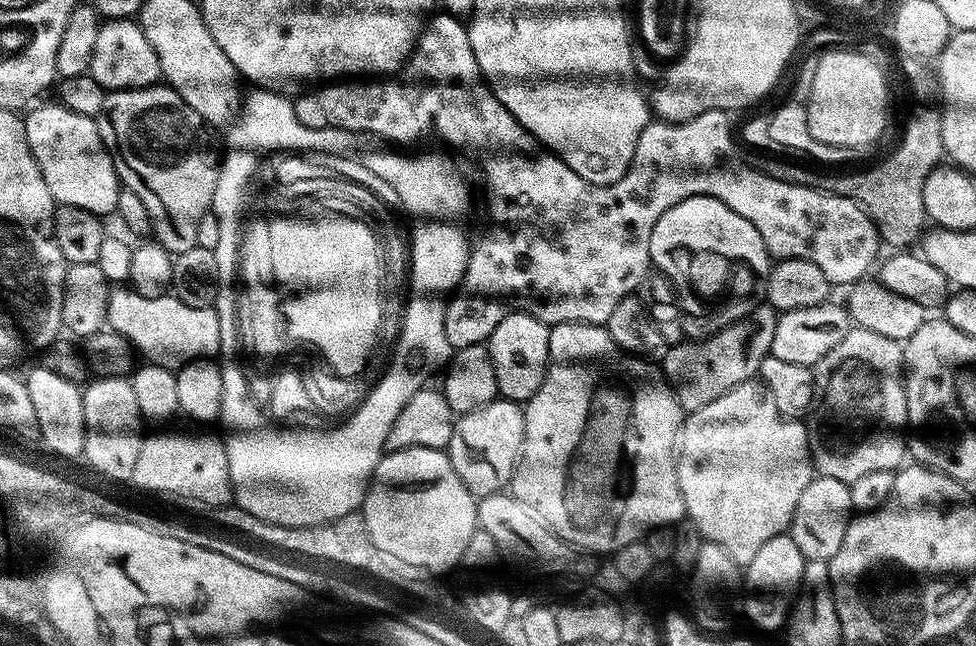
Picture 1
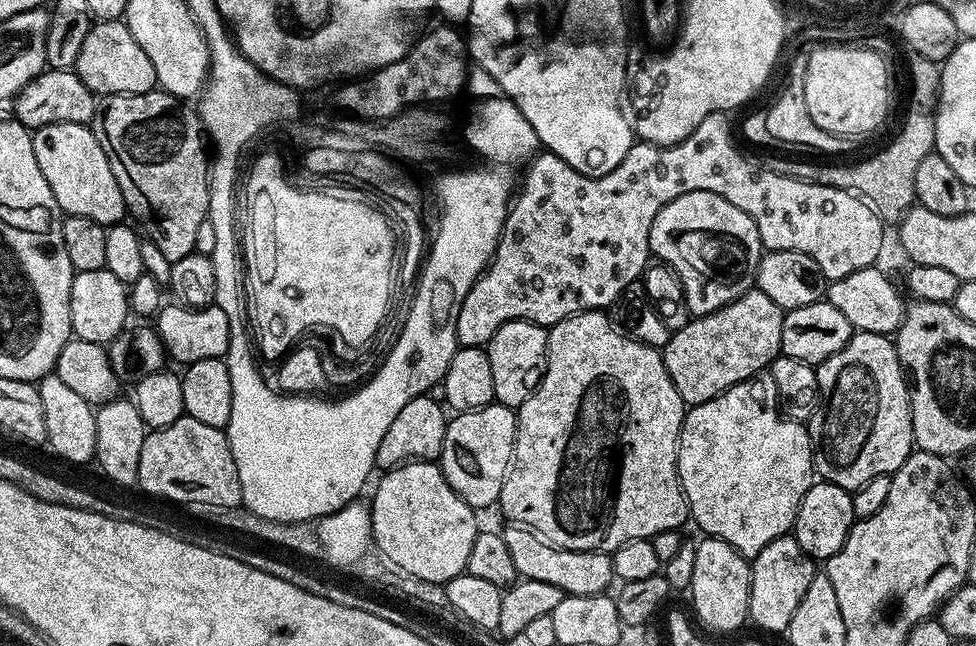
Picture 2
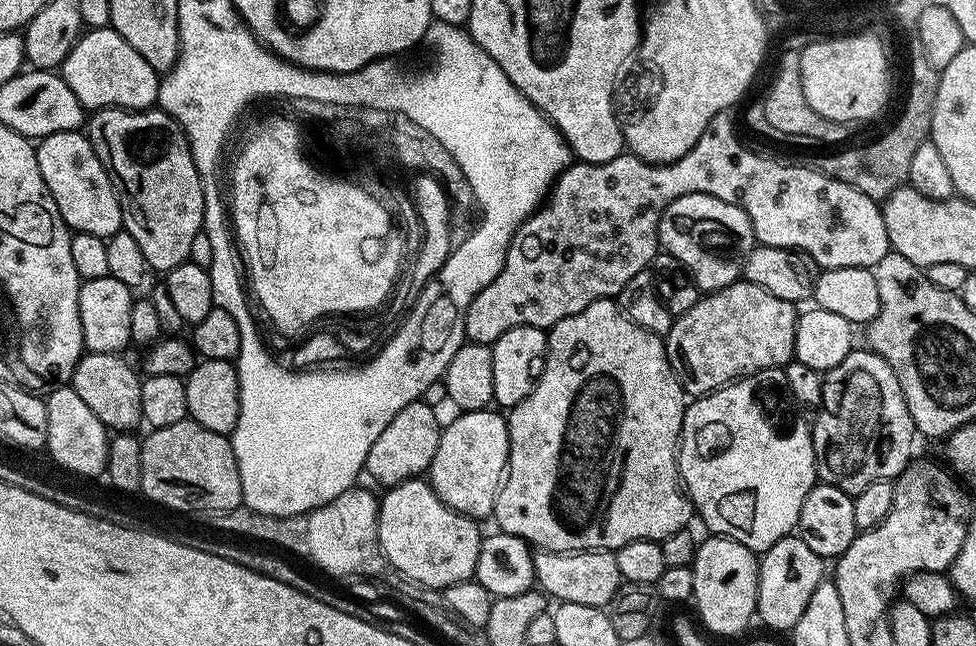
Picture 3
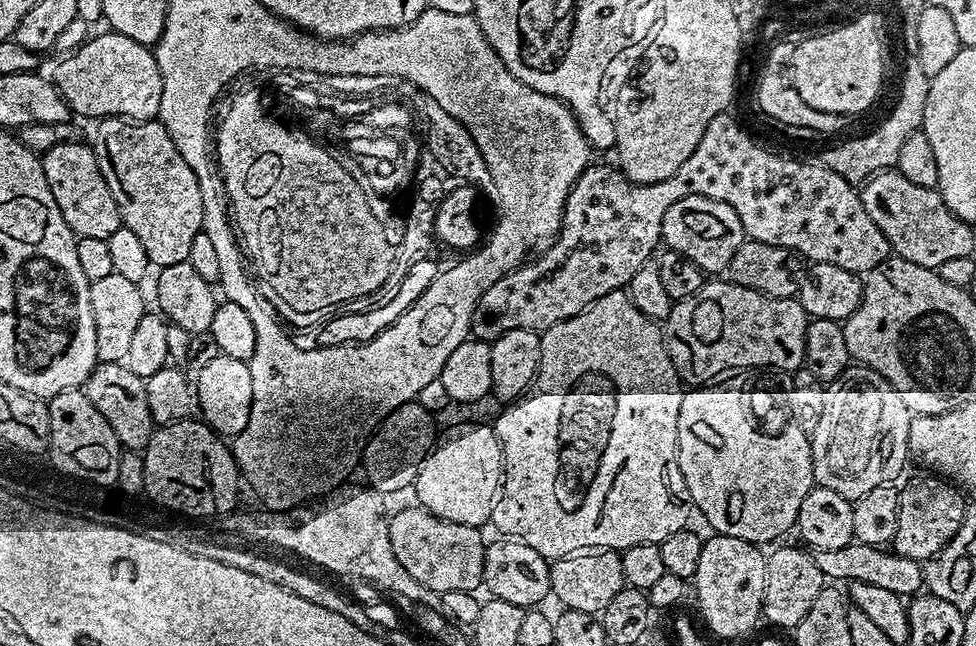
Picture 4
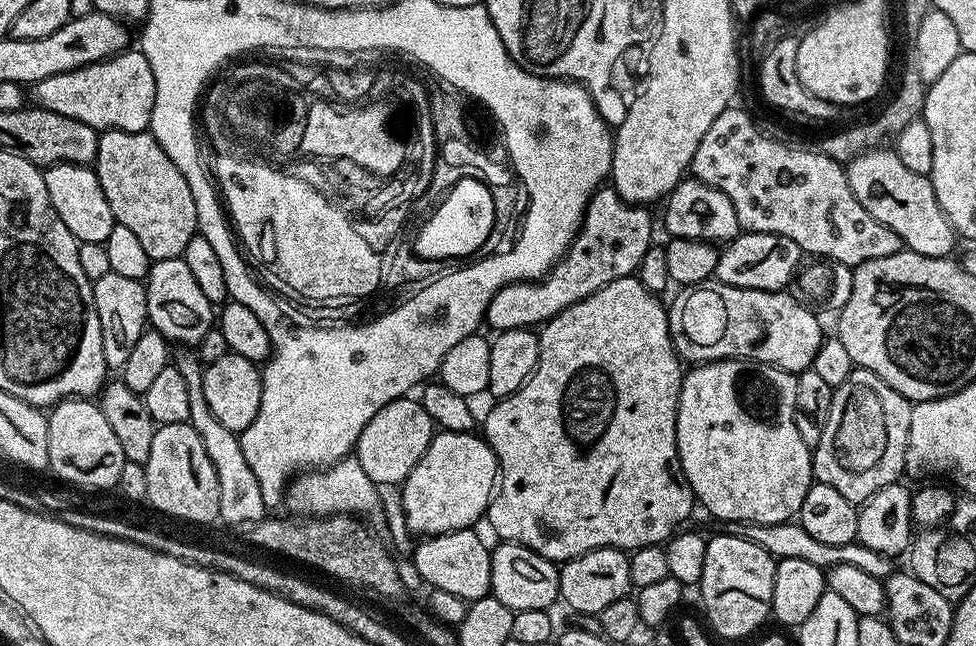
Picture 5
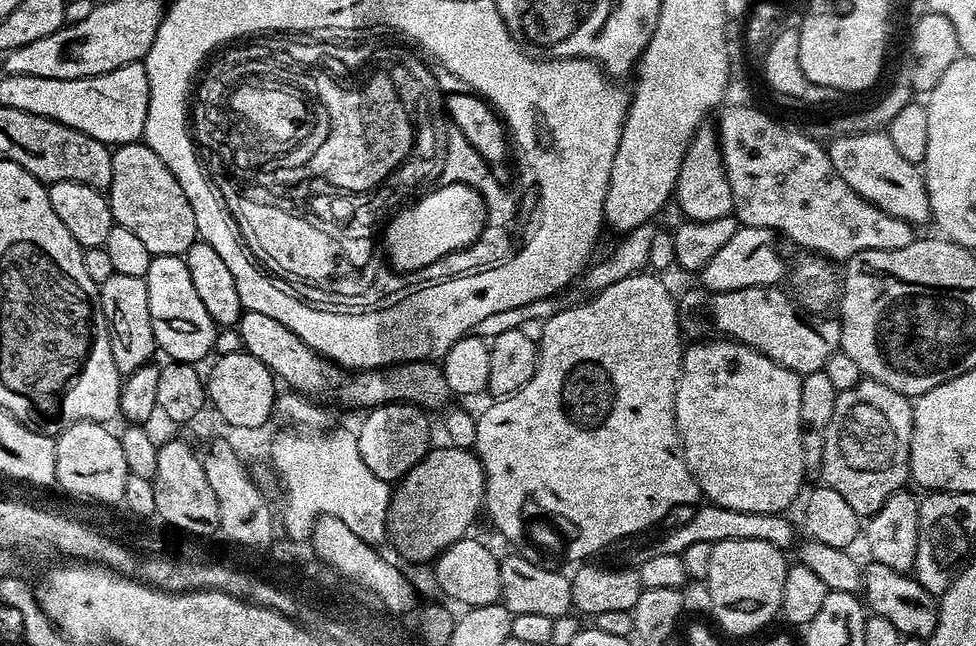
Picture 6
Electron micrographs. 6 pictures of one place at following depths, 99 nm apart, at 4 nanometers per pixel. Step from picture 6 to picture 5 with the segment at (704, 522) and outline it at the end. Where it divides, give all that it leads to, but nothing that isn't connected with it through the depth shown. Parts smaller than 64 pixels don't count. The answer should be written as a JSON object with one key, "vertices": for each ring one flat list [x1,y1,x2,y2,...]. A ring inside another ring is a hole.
{"vertices":[[792,520,778,522,777,524,729,523,726,532,729,536,745,536,750,542,762,546,762,550,766,550,777,560,802,558,805,562,814,562,814,566,825,570,833,568,835,564,845,564,846,566,854,566,857,570,862,570,866,574,874,574,874,578,883,581,887,580,894,571,893,557,882,554,878,550,870,550,870,546,859,542,843,544,842,546,826,546,826,542,818,542,818,538,806,534,806,530,801,524]]}

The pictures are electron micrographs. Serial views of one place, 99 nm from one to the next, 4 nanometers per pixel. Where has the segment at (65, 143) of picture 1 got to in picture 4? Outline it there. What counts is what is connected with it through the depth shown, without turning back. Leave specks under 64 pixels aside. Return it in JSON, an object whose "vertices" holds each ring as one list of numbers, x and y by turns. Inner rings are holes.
{"vertices":[[69,142,54,146,50,151,43,153,42,163,46,182,50,186,50,194,54,194,54,202,58,202,58,210,62,210,62,218,66,218,66,226,77,238,102,238,107,240,114,230,121,228,120,211,114,202,114,194,110,194,110,186,106,186,106,178,102,178,102,170,98,170,96,154,87,143,76,144]]}

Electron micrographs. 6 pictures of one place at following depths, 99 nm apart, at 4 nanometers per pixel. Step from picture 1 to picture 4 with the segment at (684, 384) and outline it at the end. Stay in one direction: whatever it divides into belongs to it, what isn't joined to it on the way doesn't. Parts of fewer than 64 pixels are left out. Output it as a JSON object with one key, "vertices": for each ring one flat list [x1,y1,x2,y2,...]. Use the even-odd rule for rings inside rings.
{"vertices":[[712,278,694,294,673,303,662,331,670,362,681,381,704,386,742,368,779,368,795,373,804,362,809,323,799,299,763,296,727,279]]}

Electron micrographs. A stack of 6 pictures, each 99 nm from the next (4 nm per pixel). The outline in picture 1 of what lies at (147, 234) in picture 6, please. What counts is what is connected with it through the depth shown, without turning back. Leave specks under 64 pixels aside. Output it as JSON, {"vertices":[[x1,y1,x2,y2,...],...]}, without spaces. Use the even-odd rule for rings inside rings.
{"vertices":[[151,84,145,88,118,88,109,91,98,117,102,142,112,155,121,185,133,188,146,205,152,219,155,239,170,254,179,254,196,247,198,222,202,214,212,211,214,190,222,163,222,148,216,145,217,133,204,121,202,114,186,106,182,98,167,84]]}

